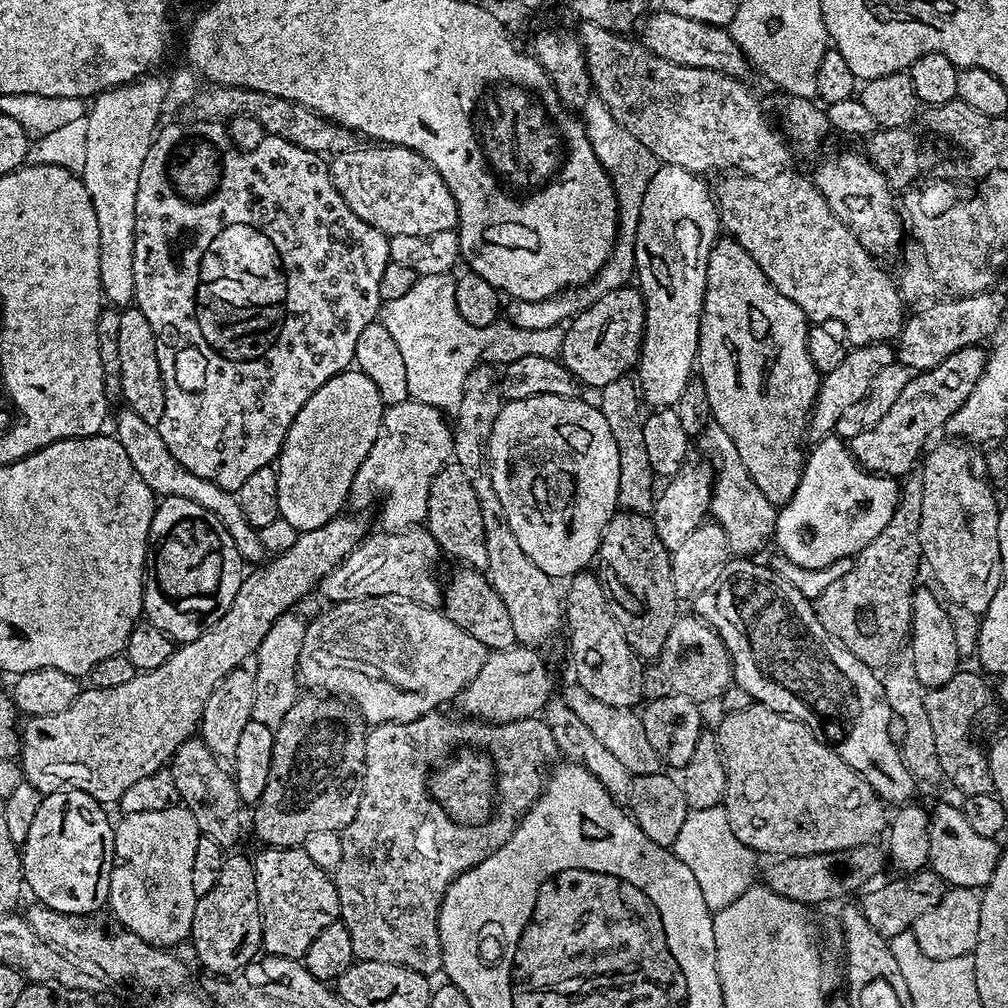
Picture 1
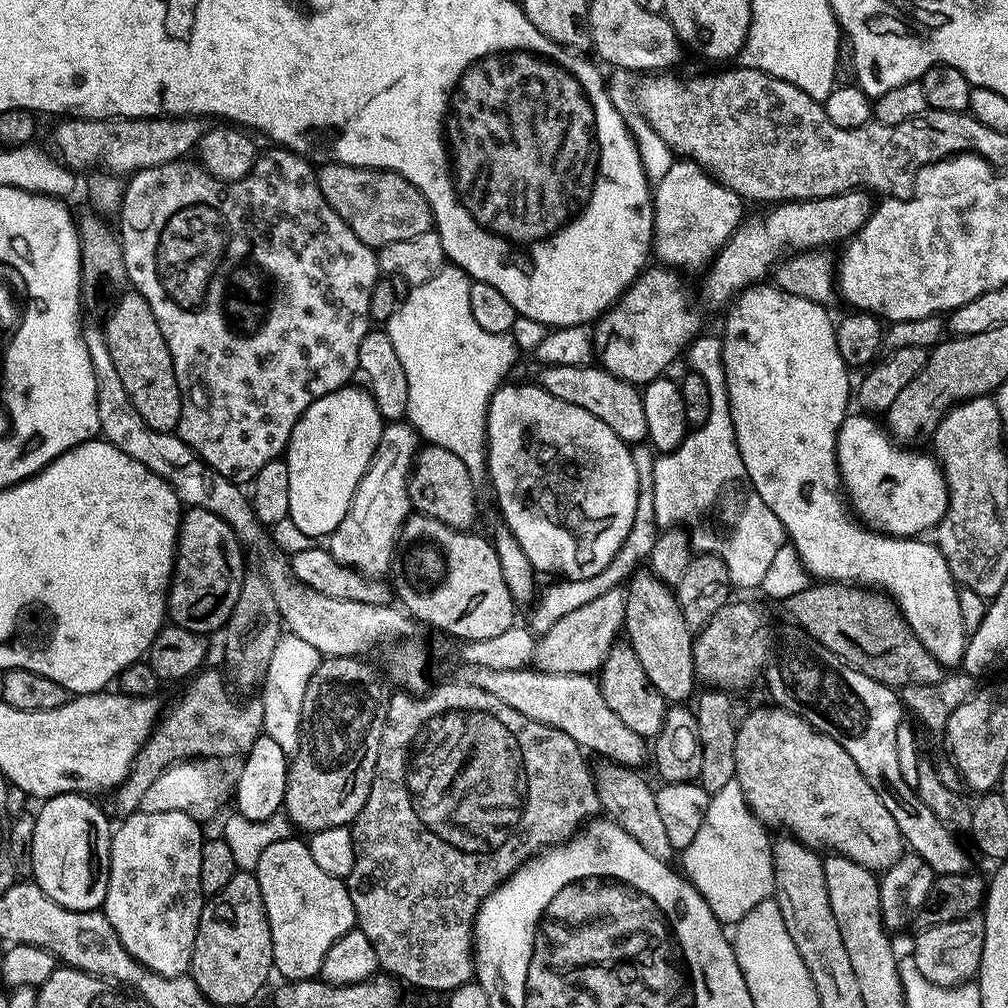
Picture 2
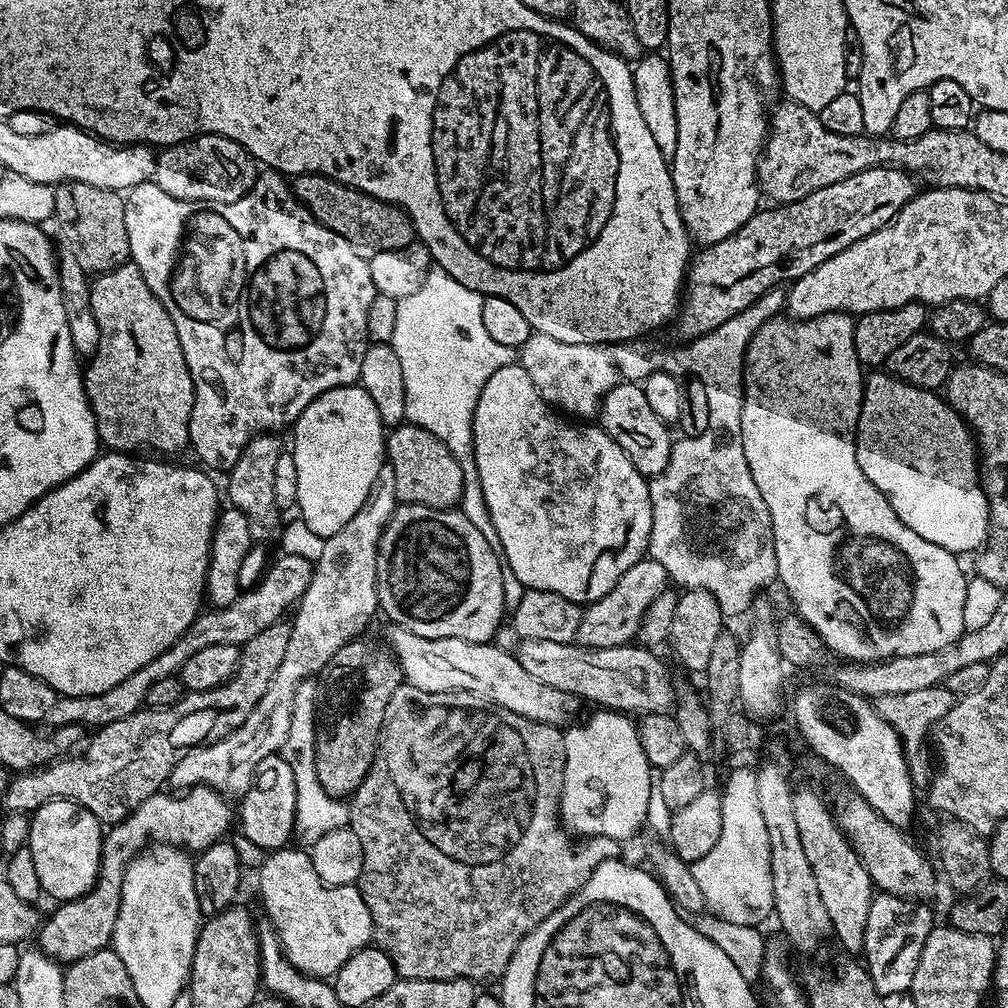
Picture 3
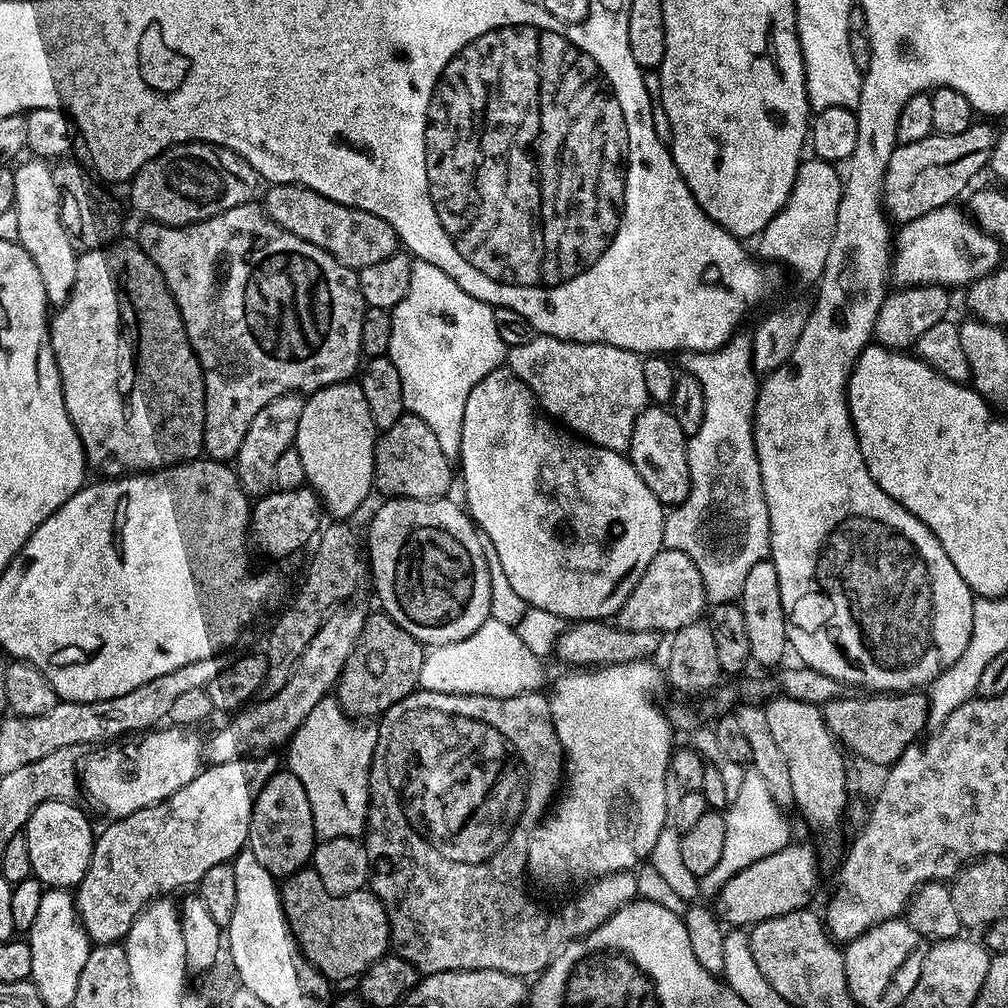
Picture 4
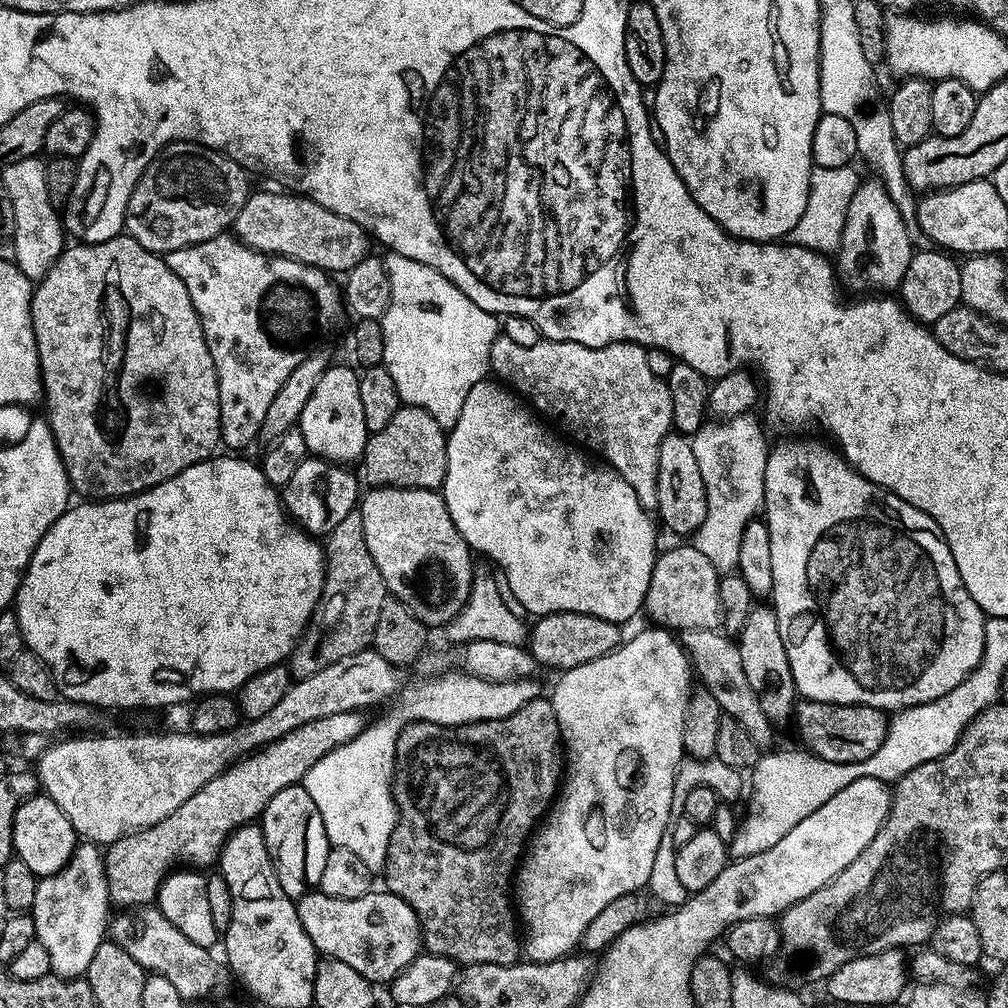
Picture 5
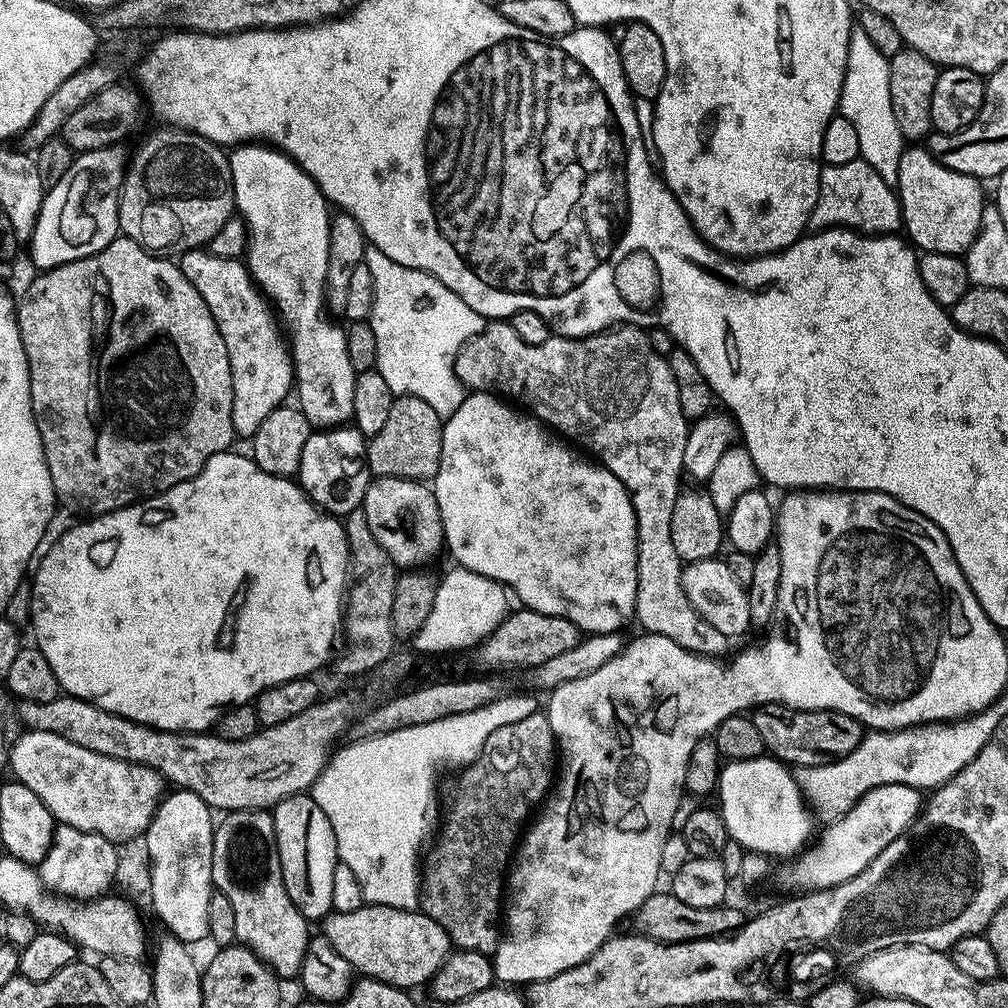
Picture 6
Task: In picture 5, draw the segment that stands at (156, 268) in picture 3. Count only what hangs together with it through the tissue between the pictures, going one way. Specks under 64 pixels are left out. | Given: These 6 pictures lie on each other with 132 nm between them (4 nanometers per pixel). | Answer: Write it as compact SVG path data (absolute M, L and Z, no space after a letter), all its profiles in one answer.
M221 234L210 238L206 242L198 242L194 246L179 248L166 256L170 270L182 278L182 286L186 286L186 291L190 293L190 302L194 302L194 310L202 322L202 334L206 338L206 346L210 346L210 358L214 358L214 370L218 374L218 402L220 403L220 438L223 447L228 450L240 450L253 439L260 435L262 418L266 418L266 410L270 407L270 402L274 402L274 394L282 390L282 382L290 378L294 371L294 366L308 357L313 351L315 342L319 336L324 336L332 328L332 323L340 316L342 310L342 292L339 287L332 285L333 277L320 268L315 268L309 264L303 264L301 260L291 260L289 256L274 256L267 252L256 252L248 248L241 240L236 239L232 234Z

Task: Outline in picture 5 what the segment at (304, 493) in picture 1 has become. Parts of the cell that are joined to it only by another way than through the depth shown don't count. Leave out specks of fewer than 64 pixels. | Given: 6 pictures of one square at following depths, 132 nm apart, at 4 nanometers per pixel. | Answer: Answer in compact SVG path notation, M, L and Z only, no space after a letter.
M327 368L318 386L314 386L314 394L310 394L310 402L306 402L306 410L302 410L298 421L302 438L306 438L306 446L313 457L345 466L359 461L370 435L362 414L362 398L358 398L360 378L357 369L352 368Z

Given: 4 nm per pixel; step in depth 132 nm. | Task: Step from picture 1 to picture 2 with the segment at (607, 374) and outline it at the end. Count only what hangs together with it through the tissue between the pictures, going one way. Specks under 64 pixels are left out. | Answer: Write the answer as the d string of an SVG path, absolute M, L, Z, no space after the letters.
M648 266L641 271L640 275L636 277L636 281L628 287L628 289L616 299L615 304L595 321L594 331L592 334L592 343L594 345L595 355L598 357L599 367L605 368L610 374L614 374L618 378L622 378L626 382L635 384L637 386L645 386L651 383L652 380L663 377L668 372L667 368L675 362L676 359L681 359L682 353L691 345L692 341L697 339L701 335L702 329L700 329L700 312L694 305L688 301L688 292L684 289L684 284L680 281L681 273L673 270L667 266Z

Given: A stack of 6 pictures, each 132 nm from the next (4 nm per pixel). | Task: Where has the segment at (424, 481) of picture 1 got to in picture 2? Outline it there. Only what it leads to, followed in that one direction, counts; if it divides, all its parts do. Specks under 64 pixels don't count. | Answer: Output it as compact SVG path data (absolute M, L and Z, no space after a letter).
M385 423L376 453L358 482L351 506L328 537L326 548L334 559L355 568L365 578L383 577L394 563L400 531L414 512L408 493L408 476L421 447L422 437L411 424Z

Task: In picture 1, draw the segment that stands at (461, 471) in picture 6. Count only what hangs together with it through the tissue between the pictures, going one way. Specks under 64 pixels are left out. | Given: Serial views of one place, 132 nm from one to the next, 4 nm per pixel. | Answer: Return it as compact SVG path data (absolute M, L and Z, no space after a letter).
M535 396L534 398L522 398L521 400L509 400L505 403L504 407L501 408L498 418L494 422L494 430L490 434L490 442L488 443L488 473L490 478L494 482L494 490L498 494L498 498L502 501L502 510L506 510L508 515L508 521L510 522L510 530L514 530L514 538L518 538L518 546L522 546L522 550L526 550L526 554L530 554L530 559L533 560L537 566L542 569L548 576L553 578L571 578L578 572L585 571L589 567L588 564L597 559L600 551L600 539L602 534L606 530L606 526L610 522L610 518L615 516L618 511L619 505L619 456L618 446L615 445L613 434L611 434L610 426L607 425L606 418L600 412L599 407L595 403L587 404L586 401L580 400L581 398L573 398L571 396Z

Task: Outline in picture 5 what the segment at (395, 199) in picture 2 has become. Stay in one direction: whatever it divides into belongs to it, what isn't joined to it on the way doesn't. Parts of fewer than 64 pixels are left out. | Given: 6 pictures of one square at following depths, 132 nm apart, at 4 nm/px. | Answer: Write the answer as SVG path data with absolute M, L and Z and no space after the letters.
M253 191L248 195L242 210L238 210L236 215L236 239L256 252L289 256L291 260L301 260L303 264L329 274L347 274L370 255L370 233L364 229L364 225L350 218L342 218L342 214L334 214L334 210L326 210L326 206L314 202L309 196L283 191Z

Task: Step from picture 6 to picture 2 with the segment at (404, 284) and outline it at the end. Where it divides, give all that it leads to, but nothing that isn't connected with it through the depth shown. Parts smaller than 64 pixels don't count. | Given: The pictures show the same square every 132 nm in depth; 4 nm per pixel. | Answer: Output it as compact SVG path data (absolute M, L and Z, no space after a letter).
M445 266L441 268L438 274L434 274L434 278L415 285L409 291L407 298L402 302L402 306L387 320L386 331L390 342L394 342L394 351L397 352L398 358L402 361L402 370L406 370L406 382L410 386L407 423L411 424L429 445L450 450L450 454L458 454L458 458L462 458L462 462L470 474L472 483L480 486L483 485L482 482L485 483L488 471L486 461L486 417L488 415L488 404L492 401L492 395L495 394L497 388L501 387L509 379L508 371L516 364L518 349L511 335L490 334L486 330L482 330L482 326L478 326L478 322L474 322L474 314L470 314L470 286L472 283L473 281L470 277L459 266Z

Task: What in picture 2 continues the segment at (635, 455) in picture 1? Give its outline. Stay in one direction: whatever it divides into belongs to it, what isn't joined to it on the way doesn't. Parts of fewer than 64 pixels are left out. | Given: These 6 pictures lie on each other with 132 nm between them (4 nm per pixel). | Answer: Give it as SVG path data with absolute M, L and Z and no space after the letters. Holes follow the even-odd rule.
M642 442L632 448L632 457L634 458L635 470L638 472L639 496L634 524L632 524L625 542L623 542L623 545L619 548L610 564L595 576L586 579L570 580L564 578L560 580L562 590L564 592L574 592L574 604L578 604L580 607L586 606L586 603L602 597L603 594L615 591L622 583L625 583L632 573L637 571L638 565L641 565L647 559L656 541L658 525L656 523L656 515L654 514L653 494L653 462L656 456L653 449L647 443ZM620 582L621 584L619 584Z

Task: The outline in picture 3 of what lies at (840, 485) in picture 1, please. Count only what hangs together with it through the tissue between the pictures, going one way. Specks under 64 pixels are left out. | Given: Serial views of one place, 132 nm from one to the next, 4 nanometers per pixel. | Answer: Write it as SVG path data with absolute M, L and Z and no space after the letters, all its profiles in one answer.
M876 370L873 376L869 375L864 381L864 400L860 404L860 417L856 423L856 457L858 466L862 466L862 474L866 474L868 480L885 482L884 480L900 480L900 504L898 500L898 515L900 520L914 534L922 534L926 542L934 542L934 546L942 546L948 552L961 554L960 552L972 552L975 548L980 548L989 543L990 540L990 509L988 507L988 497L984 495L983 488L973 486L978 480L978 449L973 437L972 430L964 420L948 405L948 401L943 395L937 394L930 388L915 388L913 384L906 383L905 380L899 380L884 370Z

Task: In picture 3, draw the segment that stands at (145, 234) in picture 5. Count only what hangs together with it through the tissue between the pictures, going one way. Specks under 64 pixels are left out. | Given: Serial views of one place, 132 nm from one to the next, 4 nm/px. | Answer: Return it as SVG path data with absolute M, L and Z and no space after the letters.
M196 136L183 144L169 144L157 155L154 179L174 198L229 204L252 189L257 175L257 161L238 142L225 136Z

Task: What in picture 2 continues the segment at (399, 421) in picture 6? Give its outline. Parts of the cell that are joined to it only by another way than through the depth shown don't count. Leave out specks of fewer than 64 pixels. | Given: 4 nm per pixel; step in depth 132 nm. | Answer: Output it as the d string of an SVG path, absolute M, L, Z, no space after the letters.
M435 446L421 447L416 453L412 473L408 476L408 493L417 513L434 518L451 528L471 529L476 520L476 492L477 485L472 483L458 454L450 454L450 450Z

